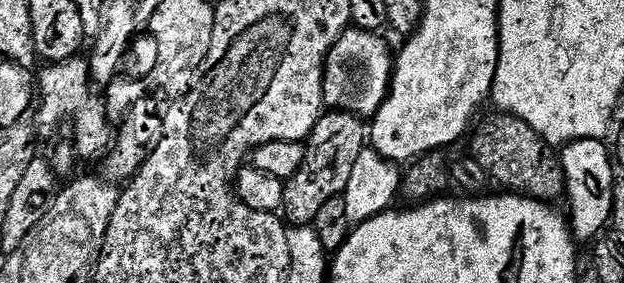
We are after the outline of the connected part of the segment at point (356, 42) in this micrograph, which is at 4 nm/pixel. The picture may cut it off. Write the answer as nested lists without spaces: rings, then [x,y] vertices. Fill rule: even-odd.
[[[350,28],[329,49],[321,79],[321,97],[329,110],[346,110],[349,114],[355,114],[362,120],[372,119],[373,115],[377,113],[383,100],[389,96],[389,83],[393,80],[395,65],[394,51],[392,49],[389,51],[388,44],[381,37],[380,33],[371,30]]]

